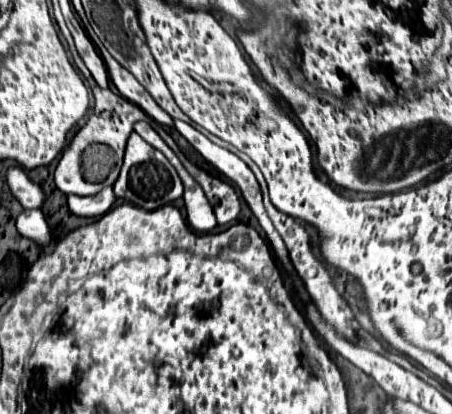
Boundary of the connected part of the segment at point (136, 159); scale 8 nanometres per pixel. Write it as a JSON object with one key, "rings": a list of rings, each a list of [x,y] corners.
{"rings":[[[132,133],[126,145],[126,155],[124,155],[120,177],[114,183],[114,193],[116,197],[130,201],[132,205],[152,211],[152,209],[158,209],[182,197],[182,181],[176,169],[168,163],[168,159],[158,149],[148,145],[138,133]]]}

